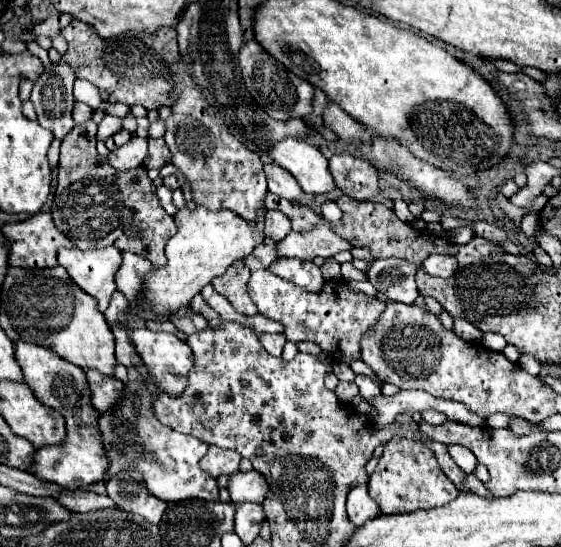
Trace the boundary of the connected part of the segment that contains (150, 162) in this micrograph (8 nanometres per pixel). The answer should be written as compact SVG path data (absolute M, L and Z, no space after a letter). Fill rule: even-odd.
M149 139L149 155L145 167L163 167L169 161L169 149L163 139Z

